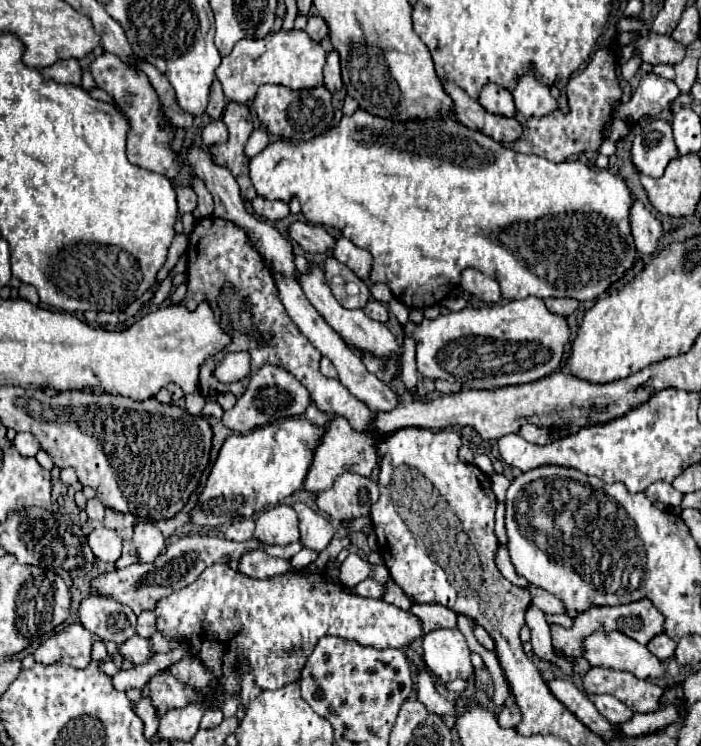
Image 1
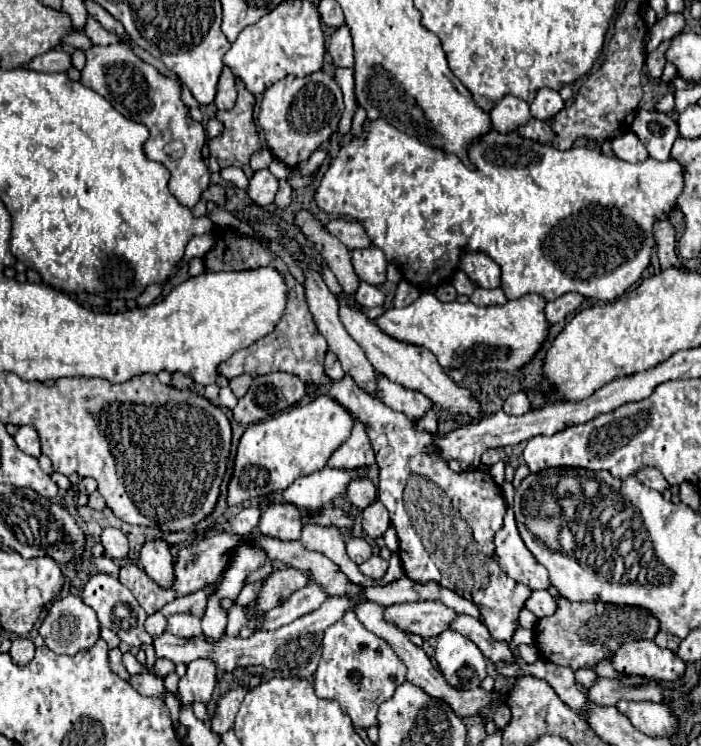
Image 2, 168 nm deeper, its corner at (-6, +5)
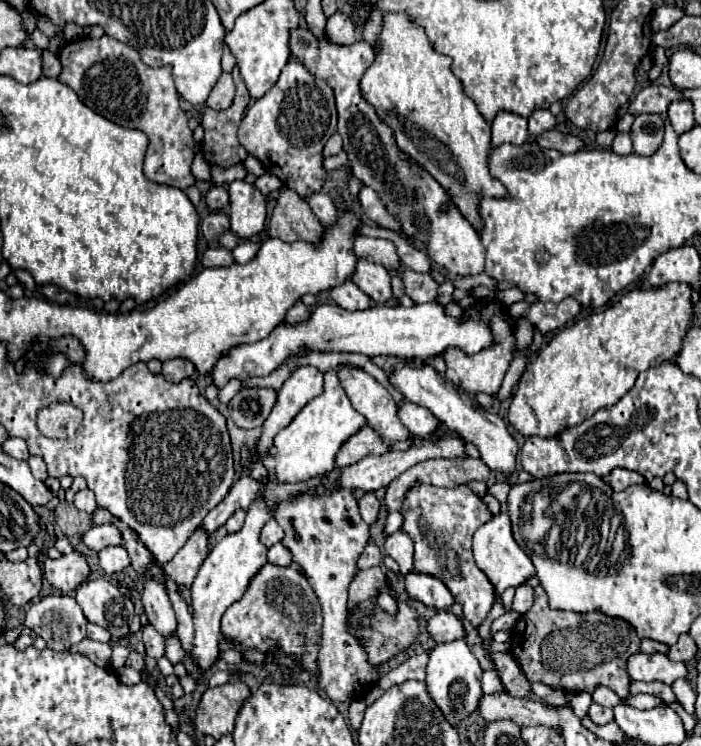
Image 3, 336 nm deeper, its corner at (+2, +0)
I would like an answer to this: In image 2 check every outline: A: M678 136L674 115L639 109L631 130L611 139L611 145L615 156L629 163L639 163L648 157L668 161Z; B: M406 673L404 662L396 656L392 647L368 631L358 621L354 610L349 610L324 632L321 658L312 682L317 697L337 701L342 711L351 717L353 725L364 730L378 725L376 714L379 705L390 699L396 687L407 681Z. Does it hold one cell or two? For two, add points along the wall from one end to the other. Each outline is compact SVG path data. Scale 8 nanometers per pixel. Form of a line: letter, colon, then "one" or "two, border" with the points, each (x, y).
A: two, border (631, 129), (641, 140), (649, 156)
B: one

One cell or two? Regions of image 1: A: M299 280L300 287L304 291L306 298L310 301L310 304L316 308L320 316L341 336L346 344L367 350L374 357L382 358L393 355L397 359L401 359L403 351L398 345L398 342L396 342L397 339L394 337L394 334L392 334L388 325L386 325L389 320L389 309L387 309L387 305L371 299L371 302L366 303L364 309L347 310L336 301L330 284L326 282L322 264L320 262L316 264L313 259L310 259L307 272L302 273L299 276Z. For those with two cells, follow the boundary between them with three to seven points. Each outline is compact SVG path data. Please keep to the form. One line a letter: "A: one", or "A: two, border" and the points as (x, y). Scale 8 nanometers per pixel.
A: two, border (363, 309), (370, 317), (385, 324)

